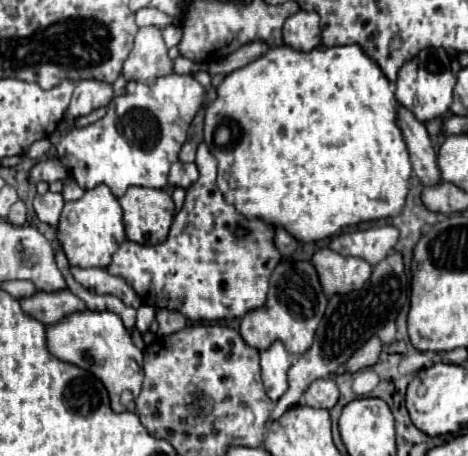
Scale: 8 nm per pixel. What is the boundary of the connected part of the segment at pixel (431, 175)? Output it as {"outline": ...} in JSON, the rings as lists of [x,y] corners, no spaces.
{"outline":[[[405,107],[399,109],[399,127],[403,131],[405,143],[409,147],[413,173],[423,183],[423,187],[435,187],[441,183],[441,173],[437,167],[437,155],[431,145],[429,133],[421,121],[415,119]]]}

